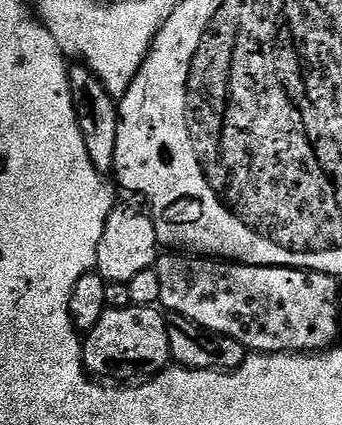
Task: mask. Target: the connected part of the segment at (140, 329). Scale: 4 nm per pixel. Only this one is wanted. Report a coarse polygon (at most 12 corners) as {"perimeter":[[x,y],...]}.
{"perimeter":[[158,305],[108,308],[83,343],[99,380],[172,365]]}

